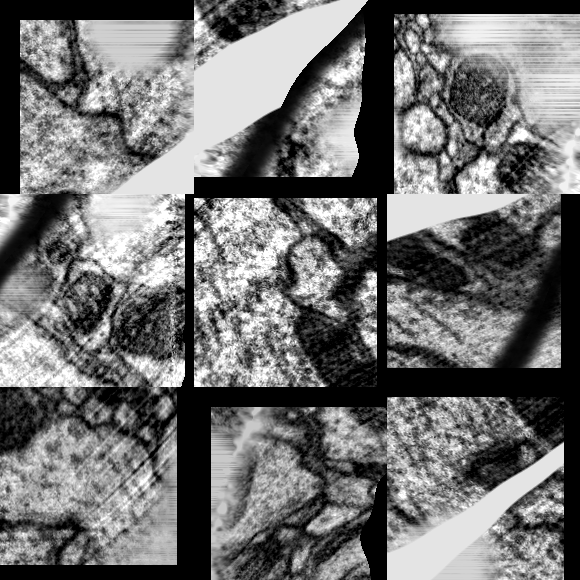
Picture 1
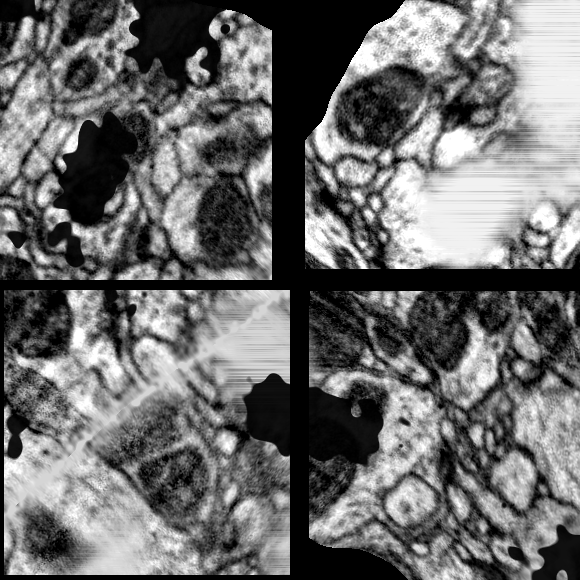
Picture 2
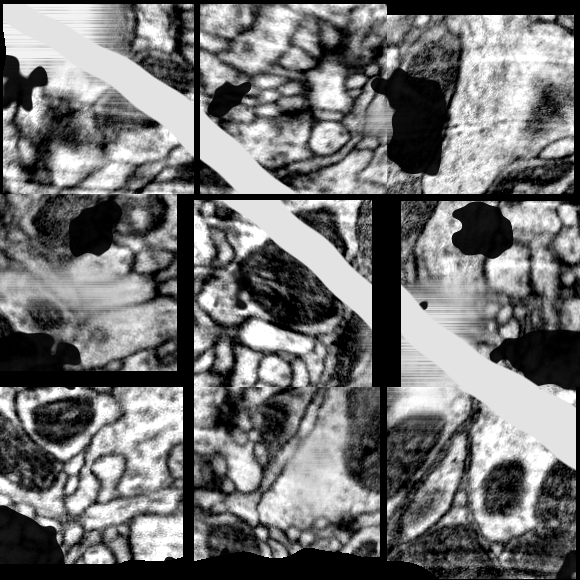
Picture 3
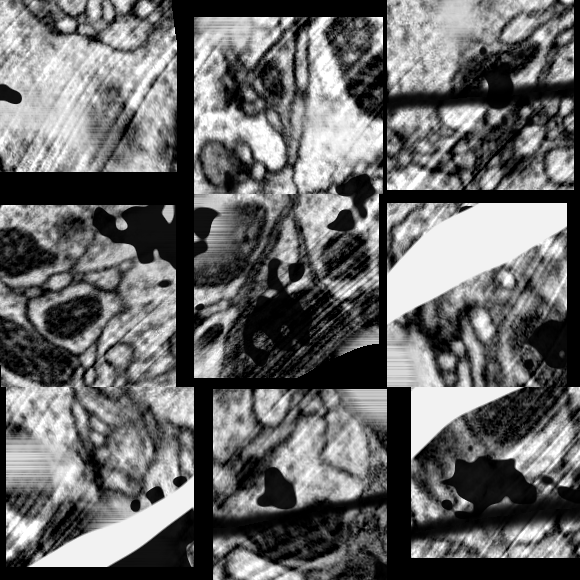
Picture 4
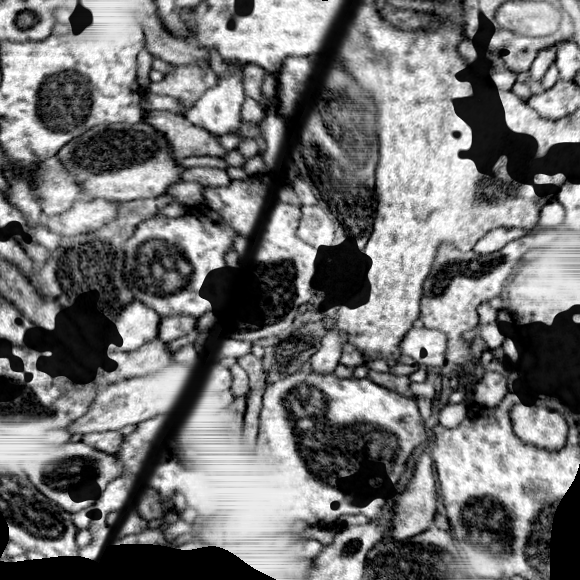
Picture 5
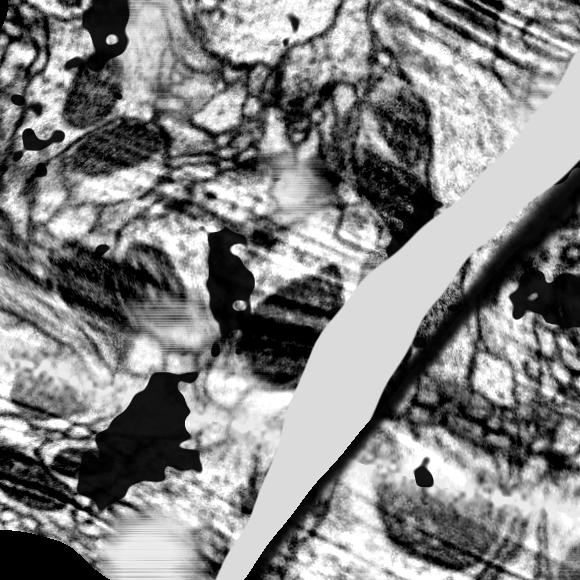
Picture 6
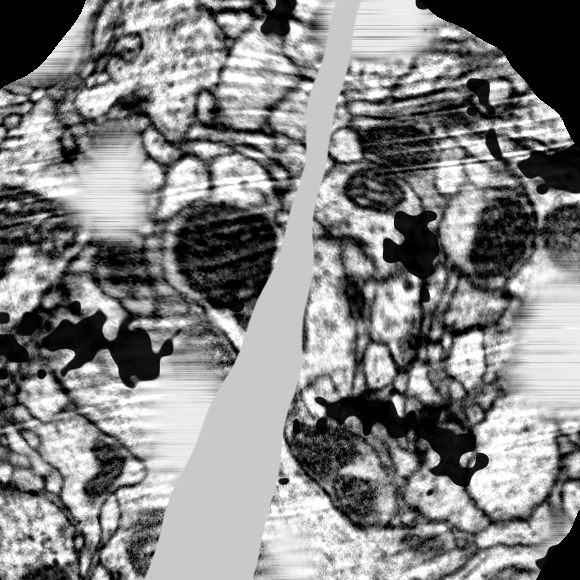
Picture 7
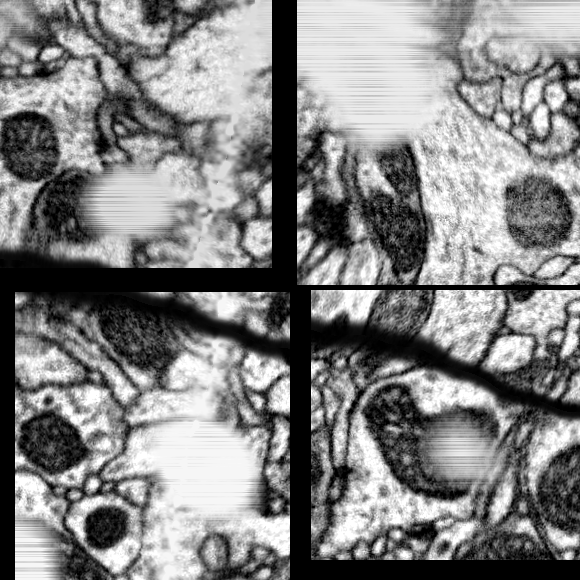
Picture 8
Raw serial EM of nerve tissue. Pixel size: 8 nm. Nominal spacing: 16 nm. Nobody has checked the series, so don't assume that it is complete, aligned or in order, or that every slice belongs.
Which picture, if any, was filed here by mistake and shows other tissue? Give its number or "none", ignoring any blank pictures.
1

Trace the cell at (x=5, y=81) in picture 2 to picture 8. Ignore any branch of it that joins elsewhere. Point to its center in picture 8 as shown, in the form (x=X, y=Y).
(x=135, y=490)

